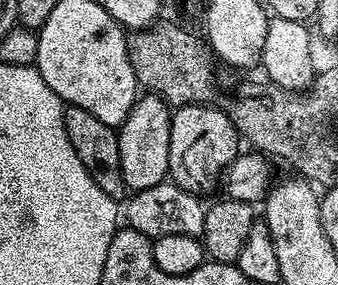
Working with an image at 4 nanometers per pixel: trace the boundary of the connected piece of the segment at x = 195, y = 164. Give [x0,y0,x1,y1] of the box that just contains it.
[168,105,241,193]

